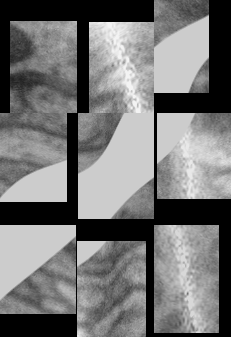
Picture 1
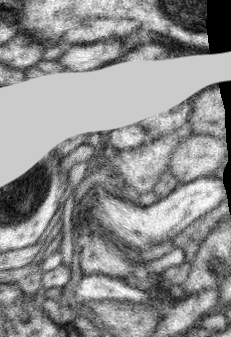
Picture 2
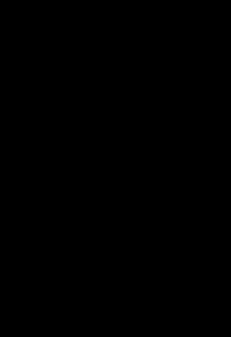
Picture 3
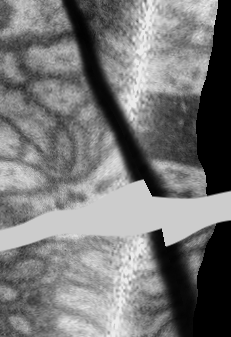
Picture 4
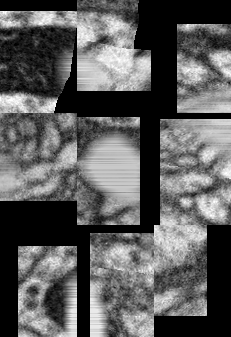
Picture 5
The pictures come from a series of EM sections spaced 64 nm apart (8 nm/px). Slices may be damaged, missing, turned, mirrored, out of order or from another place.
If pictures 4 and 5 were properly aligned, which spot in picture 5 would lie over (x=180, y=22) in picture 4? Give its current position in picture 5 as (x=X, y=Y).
(x=225, y=80)

